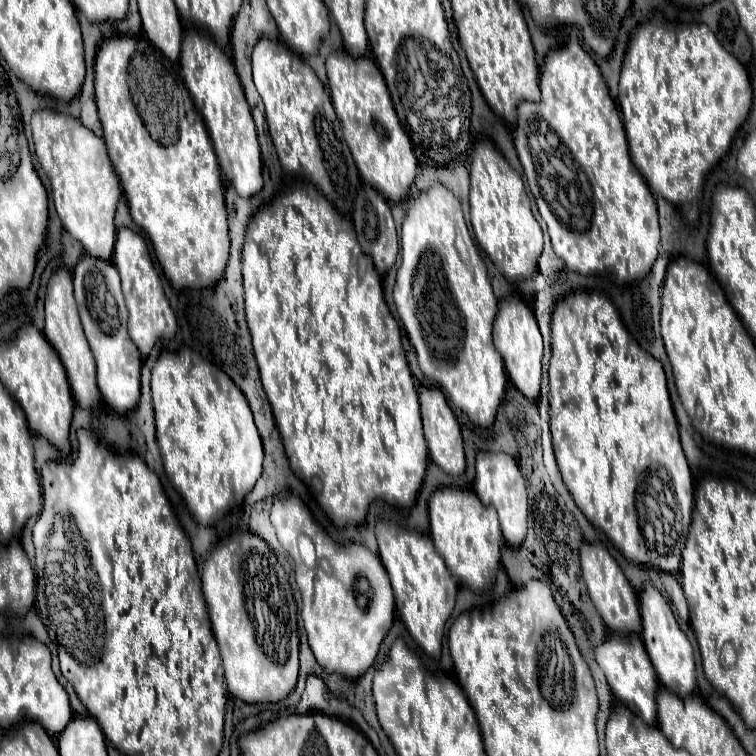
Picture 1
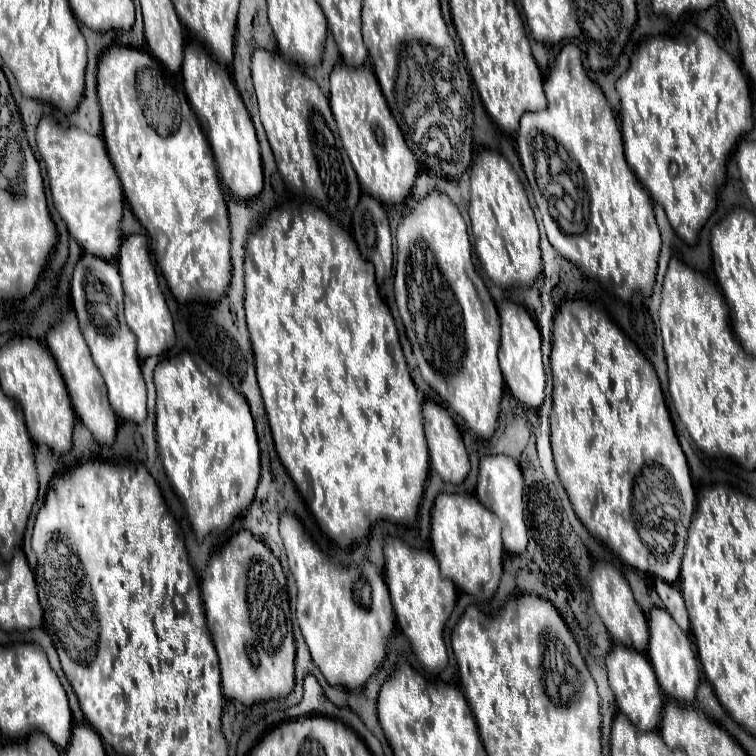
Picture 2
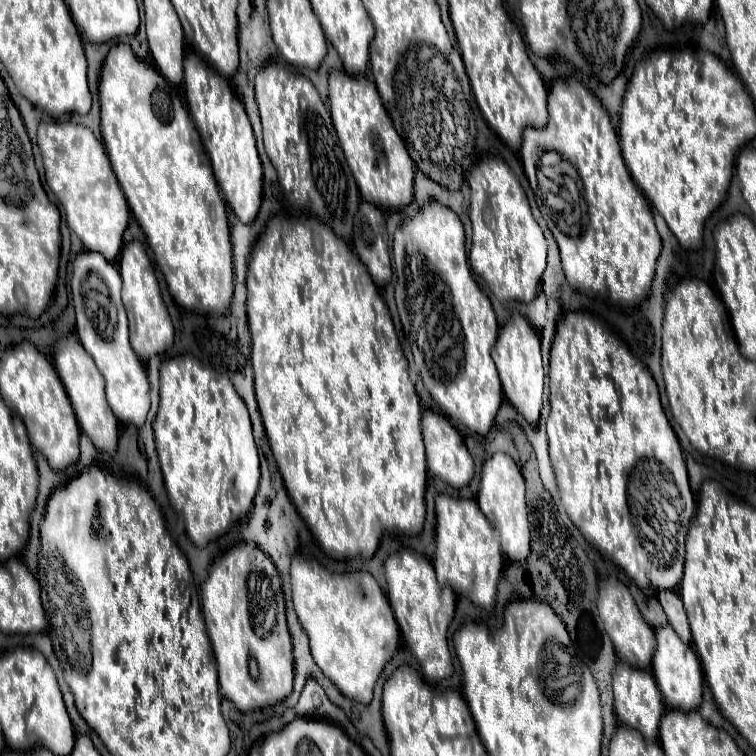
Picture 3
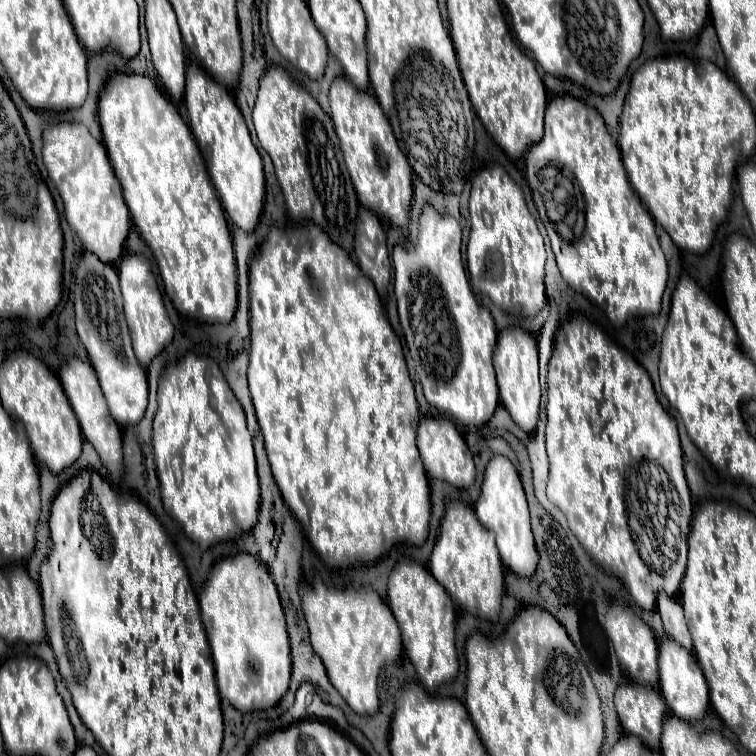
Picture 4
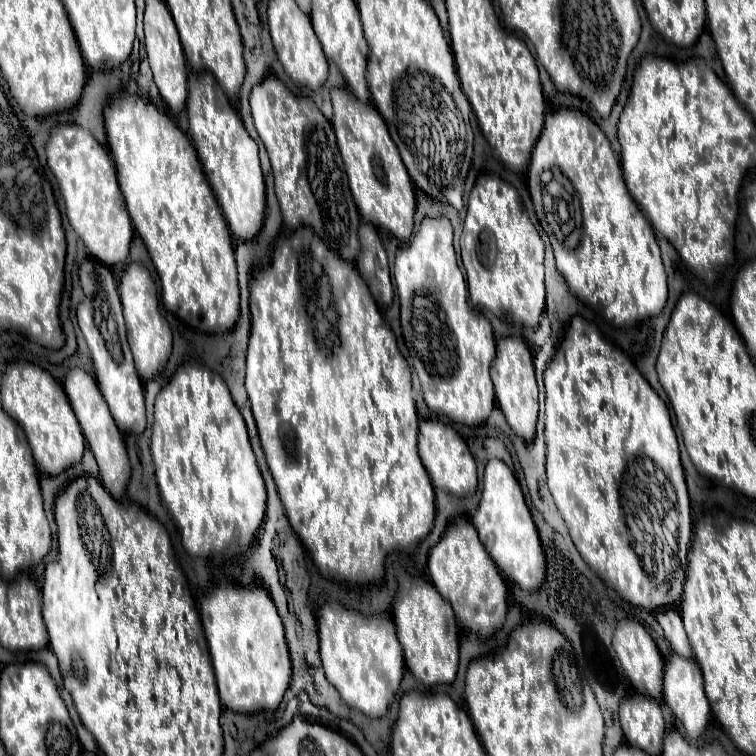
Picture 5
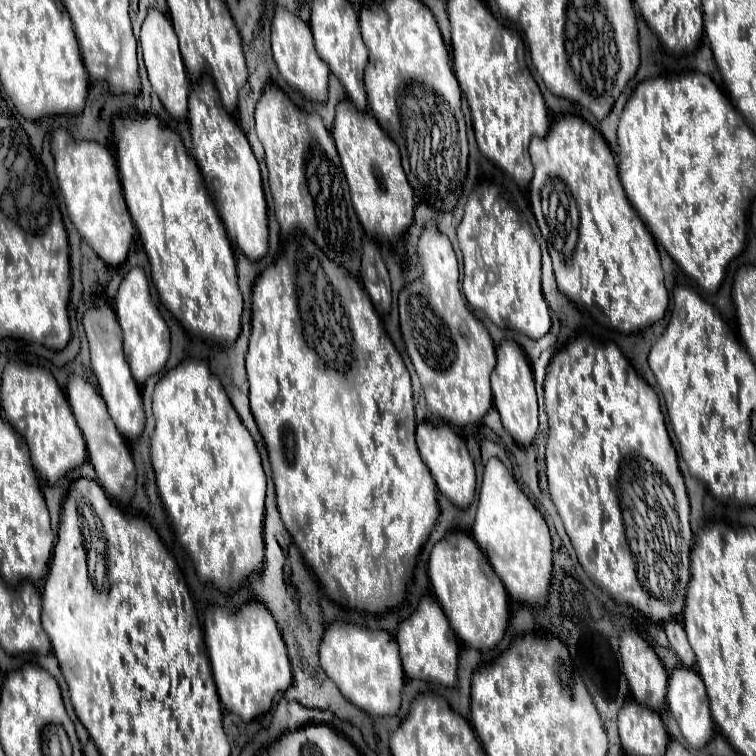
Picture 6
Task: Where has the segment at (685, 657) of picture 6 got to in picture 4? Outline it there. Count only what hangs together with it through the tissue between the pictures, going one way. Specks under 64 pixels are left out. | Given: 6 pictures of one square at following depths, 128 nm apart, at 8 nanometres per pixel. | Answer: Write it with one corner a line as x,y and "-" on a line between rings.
660,594
660,600
656,602
656,610
662,616
662,624
664,624
666,634
690,652
692,640
690,640
690,632
686,628
686,620
684,620
684,612
682,612
680,602
676,598

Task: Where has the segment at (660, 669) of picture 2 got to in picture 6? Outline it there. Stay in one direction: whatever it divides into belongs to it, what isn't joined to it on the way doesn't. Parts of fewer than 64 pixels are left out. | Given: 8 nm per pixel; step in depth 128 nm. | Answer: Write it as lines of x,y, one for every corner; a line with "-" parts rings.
680,666
670,674
666,704
668,704
668,710
672,712
672,716
676,718
684,738
688,740
688,744
694,746
696,750
704,748
708,744
708,740
714,736
714,722
712,722
712,714
710,714
710,708
708,708
708,696
706,696
704,682
700,680
700,676
692,668

